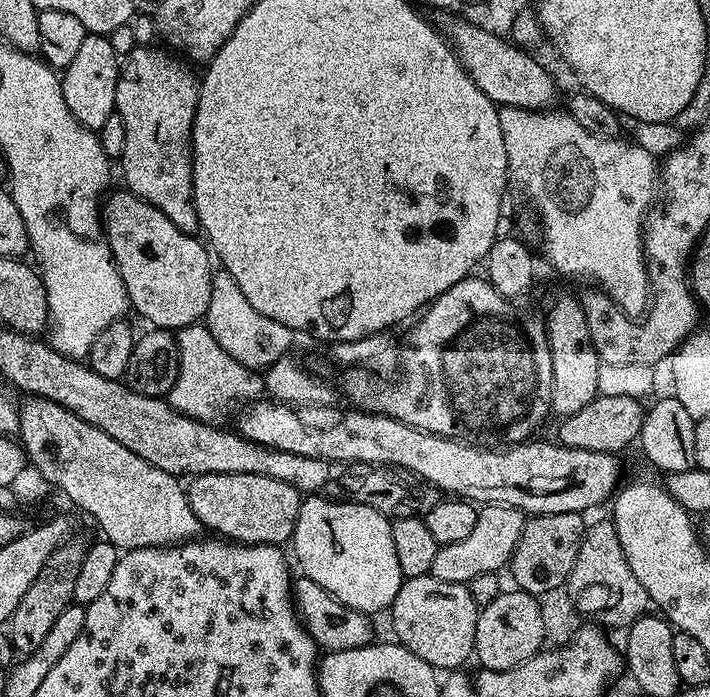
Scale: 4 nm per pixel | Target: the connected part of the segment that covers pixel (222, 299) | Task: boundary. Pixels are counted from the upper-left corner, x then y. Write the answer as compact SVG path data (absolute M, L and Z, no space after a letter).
M221 268L217 269L212 276L210 306L207 307L204 326L210 330L214 340L218 342L235 361L240 362L240 364L252 371L259 372L265 371L269 366L276 363L277 360L287 355L292 350L290 348L294 339L296 339L296 334L292 331L292 328L286 327L282 323L276 322L264 314L260 314L258 310L255 310L254 306L250 305L250 302L247 302L246 294L243 294L242 290L239 289L233 276Z

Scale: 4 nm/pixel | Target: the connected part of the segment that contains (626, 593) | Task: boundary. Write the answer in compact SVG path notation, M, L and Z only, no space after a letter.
M604 518L596 525L589 527L584 533L584 541L578 550L578 558L574 562L574 570L568 576L566 585L569 598L581 617L589 616L589 621L603 626L605 629L627 629L640 616L649 611L650 601L642 582L634 578L634 570L630 570L630 562L626 562L626 554L622 554L622 542L618 542L618 534L614 530L611 519Z

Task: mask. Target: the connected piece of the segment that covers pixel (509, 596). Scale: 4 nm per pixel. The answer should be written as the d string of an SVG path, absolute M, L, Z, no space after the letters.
M511 590L512 592L504 592L493 595L490 603L483 605L479 609L476 618L476 633L474 634L474 649L475 659L480 659L478 662L480 668L489 668L490 670L510 670L514 666L518 666L522 662L526 662L530 657L536 655L545 647L546 641L543 630L542 612L539 599L531 596L529 592L521 592L519 590Z

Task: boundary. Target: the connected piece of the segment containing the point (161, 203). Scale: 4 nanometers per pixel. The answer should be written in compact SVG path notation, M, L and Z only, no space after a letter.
M136 46L131 50L132 53L128 57L123 57L120 65L120 77L118 78L118 90L116 91L116 110L115 115L122 118L122 122L126 126L126 146L124 153L118 157L118 164L124 167L124 180L127 191L133 192L138 198L142 198L146 202L150 202L150 206L158 206L158 210L162 210L162 214L166 214L166 218L170 218L170 222L174 222L174 226L178 226L178 230L183 232L191 232L193 234L201 231L200 219L198 218L198 210L192 205L192 127L194 126L194 118L198 110L198 98L200 97L200 80L187 68L189 65L183 59L177 58L171 51L165 50L163 47L157 46Z

